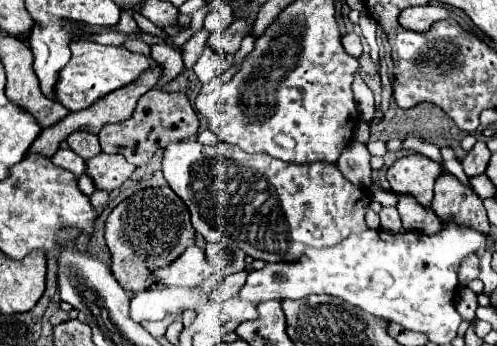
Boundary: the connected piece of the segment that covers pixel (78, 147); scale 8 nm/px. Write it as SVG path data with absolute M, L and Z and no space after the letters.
M76 131L72 133L68 139L68 145L74 153L78 153L82 159L90 159L94 155L100 153L100 145L98 145L98 137L88 133L88 131Z

